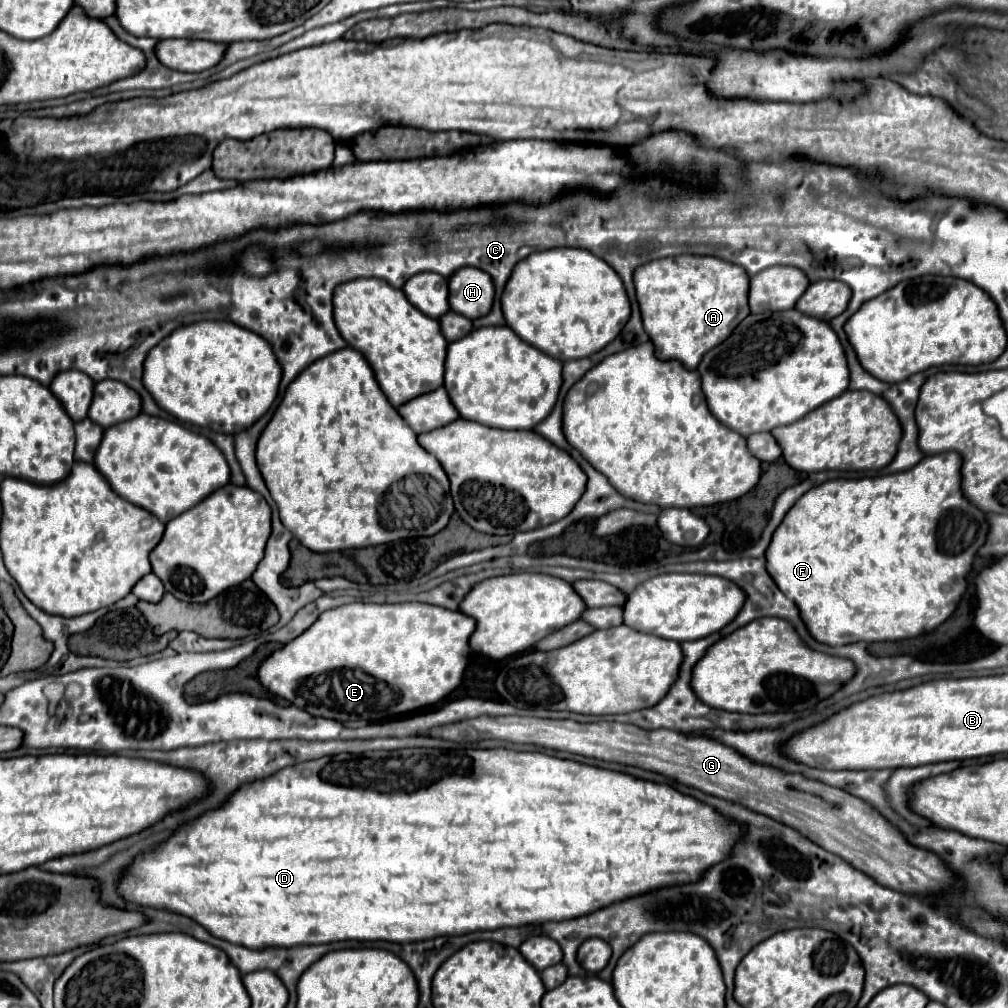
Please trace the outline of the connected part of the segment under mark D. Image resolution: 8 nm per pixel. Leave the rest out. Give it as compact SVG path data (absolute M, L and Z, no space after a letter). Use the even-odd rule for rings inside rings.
M405 748L405 750L393 750L393 752L367 752L367 754L337 754L337 756L323 756L319 760L309 760L309 762L301 762L301 764L293 764L287 766L279 772L275 772L273 776L267 778L259 778L253 780L251 784L243 784L237 792L233 792L223 806L215 808L215 810L207 810L201 816L181 824L165 842L155 844L151 850L139 854L137 858L133 858L133 862L123 868L123 872L119 874L117 880L117 894L137 906L149 906L149 908L159 908L159 910L167 910L173 914L181 914L185 918L191 918L193 922L201 924L209 934L213 934L215 938L251 948L251 950L265 950L265 948L293 948L293 946L309 946L309 944L327 944L327 942L337 942L337 940L385 940L385 942L397 942L397 944L405 944L405 942L419 942L419 940L429 940L435 936L459 936L459 934L467 934L473 930L497 930L497 928L507 928L507 926L523 926L523 924L533 924L533 922L549 922L549 920L569 920L575 916L585 916L587 912L595 912L595 908L603 908L603 904L611 904L611 900L621 900L623 896L635 896L635 892L649 892L653 888L659 888L661 884L679 884L679 882L691 882L699 878L699 872L703 872L703 868L709 868L709 864L715 864L719 858L727 856L727 852L731 850L731 844L735 844L735 840L739 838L739 832L743 832L743 828L739 828L739 824L731 824L731 820L723 820L723 816L719 816L711 806L699 804L699 800L685 796L681 792L677 792L675 788L667 786L667 784L655 784L655 782L647 782L647 780L639 780L633 778L629 774L623 772L613 772L613 770L603 770L603 768L595 768L595 766L587 766L587 764L579 764L573 760L561 760L555 756L547 756L547 754L539 754L539 752L515 752L515 750L507 750L507 748L493 748L493 750L435 750L435 748Z

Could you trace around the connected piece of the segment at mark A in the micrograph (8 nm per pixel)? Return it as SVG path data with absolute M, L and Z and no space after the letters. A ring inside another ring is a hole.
M677 256L651 260L635 268L633 282L643 328L655 346L655 354L661 360L675 358L689 370L695 370L701 362L701 356L721 344L749 314L749 276L741 266L721 258ZM687 286L691 286L689 292Z

